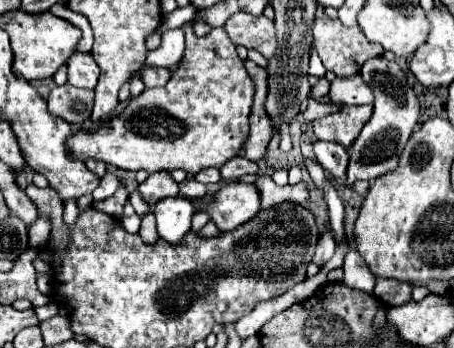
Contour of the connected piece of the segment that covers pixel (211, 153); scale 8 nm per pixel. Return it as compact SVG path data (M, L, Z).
M185 25L183 31L187 37L187 47L179 61L177 71L171 75L167 85L145 89L139 97L129 101L127 109L119 117L115 115L99 131L95 133L77 131L67 143L75 159L85 161L87 157L93 157L103 163L111 163L119 169L131 169L131 171L145 169L149 173L155 173L155 171L183 169L187 173L199 173L205 167L219 169L229 159L241 153L249 135L249 113L253 103L251 77L247 75L243 61L239 59L235 45L231 43L223 27L211 29L211 33L207 33L205 37L197 37L189 25Z

